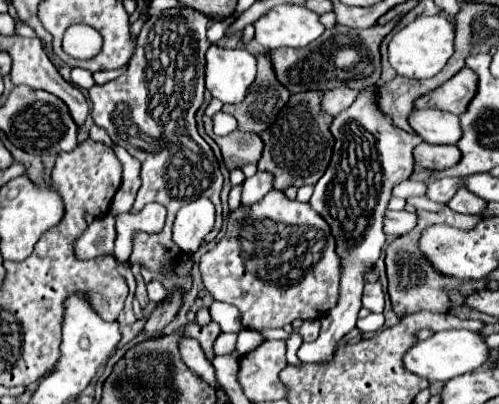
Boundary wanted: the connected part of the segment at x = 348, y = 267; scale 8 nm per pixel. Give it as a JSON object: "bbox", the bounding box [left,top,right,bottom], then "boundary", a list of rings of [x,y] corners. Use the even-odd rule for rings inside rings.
{"bbox":[297,86,421,362],"boundary":[[[377,86],[363,88],[357,100],[337,114],[329,126],[329,132],[335,138],[333,156],[325,174],[315,184],[309,204],[331,226],[331,234],[337,244],[335,250],[341,258],[341,286],[337,306],[321,318],[319,338],[315,342],[301,344],[297,352],[301,362],[329,360],[337,348],[337,340],[355,328],[357,314],[361,310],[365,274],[375,268],[375,262],[387,242],[383,220],[391,190],[395,184],[413,174],[413,148],[421,142],[421,138],[393,126],[389,114],[381,112],[377,98]]]}

